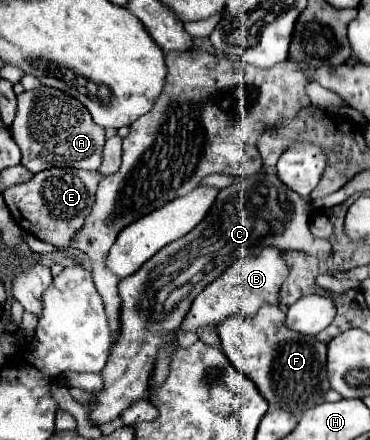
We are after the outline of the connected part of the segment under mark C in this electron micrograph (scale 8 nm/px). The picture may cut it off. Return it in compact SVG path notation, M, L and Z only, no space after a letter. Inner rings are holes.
M262 170L250 178L236 178L236 182L232 186L220 190L218 202L214 202L214 206L210 208L210 212L202 220L202 224L198 224L192 232L188 232L188 236L178 238L176 242L164 246L138 272L120 280L118 290L120 290L120 298L122 298L122 312L120 312L122 328L120 328L118 340L114 342L114 346L110 350L108 364L102 370L104 388L98 394L94 394L98 404L90 406L90 418L94 424L104 424L108 420L114 420L130 406L130 402L134 402L146 394L148 384L150 384L150 376L152 376L152 368L154 368L154 360L156 360L156 352L170 338L170 334L178 328L178 324L182 324L194 298L210 282L214 282L222 274L222 270L226 270L230 264L234 264L234 260L238 260L240 256L242 258L244 256L258 256L258 252L262 252L262 248L266 248L270 244L284 248L284 250L302 250L302 252L312 254L316 258L332 256L332 244L324 238L312 236L312 232L308 228L308 202L302 200L290 188L286 188L278 180L274 170Z

